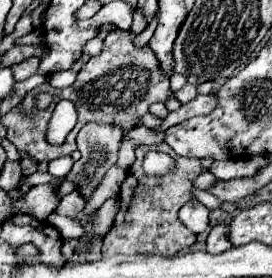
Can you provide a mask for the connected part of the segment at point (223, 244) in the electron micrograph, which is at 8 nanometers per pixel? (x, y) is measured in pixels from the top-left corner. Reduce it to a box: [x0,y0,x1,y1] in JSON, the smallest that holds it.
[207,225,231,255]

